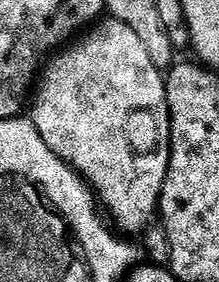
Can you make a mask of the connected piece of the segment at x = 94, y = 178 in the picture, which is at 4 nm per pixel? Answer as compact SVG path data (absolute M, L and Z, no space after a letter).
M103 19L91 32L80 36L46 62L29 105L29 120L37 127L41 139L45 139L49 151L56 153L91 186L114 228L120 234L132 235L149 228L151 220L154 217L156 220L159 213L159 197L163 193L171 154L167 83L149 51L145 51L145 43L141 43L141 38L125 27L125 23Z

